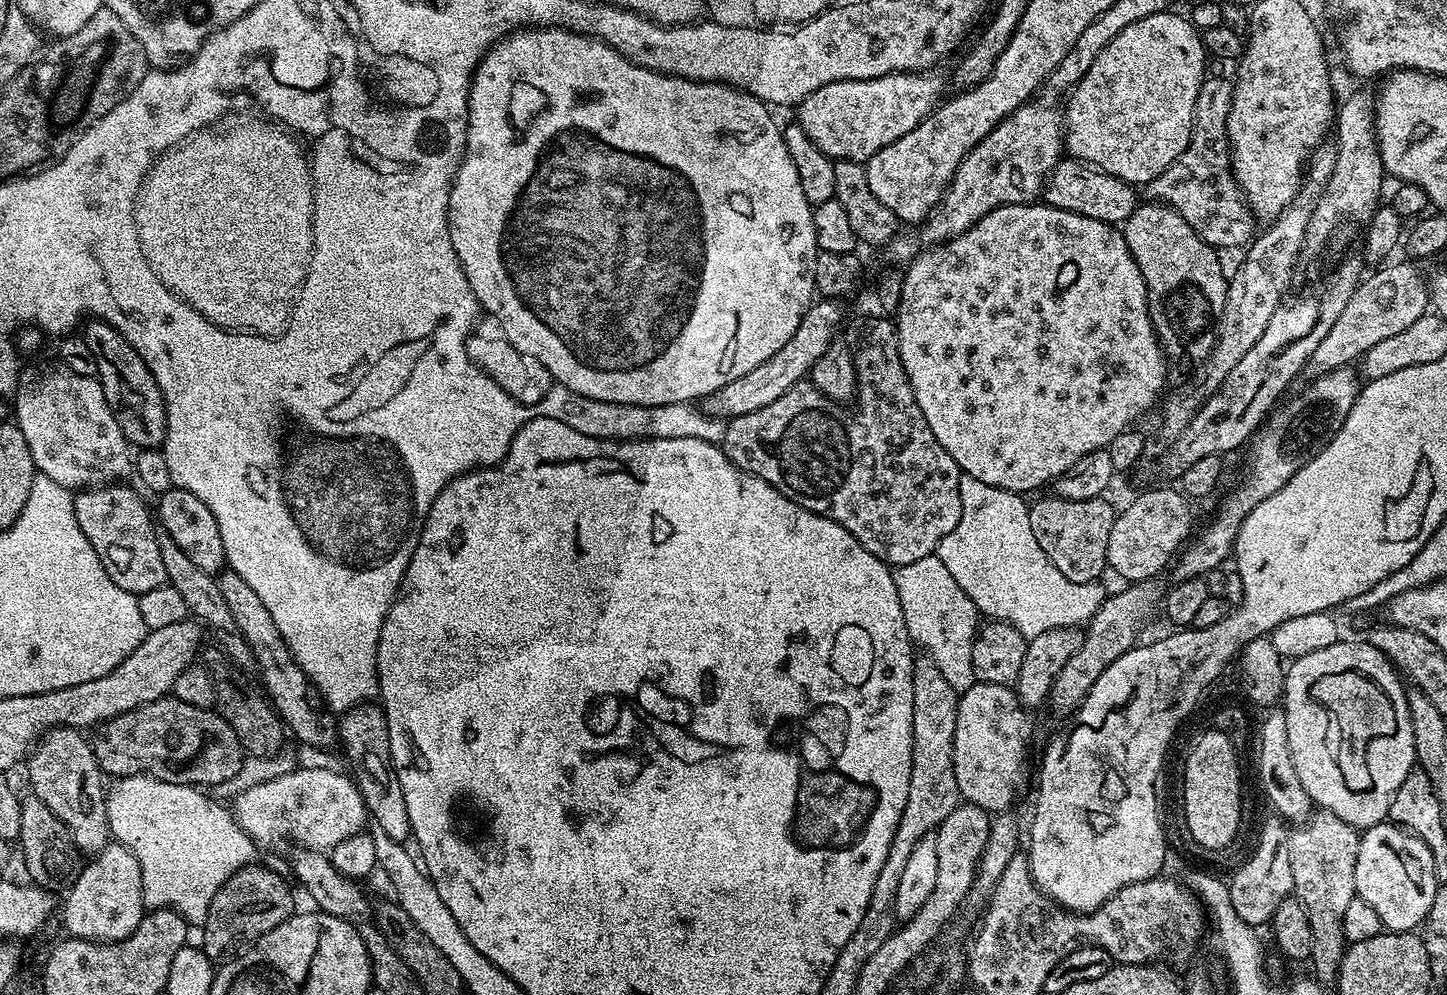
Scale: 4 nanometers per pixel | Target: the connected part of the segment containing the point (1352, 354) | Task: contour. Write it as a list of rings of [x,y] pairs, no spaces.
[[[1406,262],[1383,265],[1375,269],[1374,274],[1361,279],[1332,329],[1309,356],[1304,369],[1307,377],[1321,376],[1334,369],[1351,365],[1354,362],[1352,360],[1357,361],[1363,357],[1366,350],[1375,343],[1382,342],[1385,338],[1392,338],[1399,331],[1412,326],[1418,318],[1427,315],[1431,303],[1427,281],[1423,274],[1421,276],[1416,271],[1415,263]]]

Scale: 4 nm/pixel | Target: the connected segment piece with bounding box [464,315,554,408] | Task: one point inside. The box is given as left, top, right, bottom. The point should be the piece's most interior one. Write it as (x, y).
(527, 381)

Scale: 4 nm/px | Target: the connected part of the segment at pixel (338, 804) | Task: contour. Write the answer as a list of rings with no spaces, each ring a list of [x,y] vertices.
[[[296,768],[265,784],[249,783],[248,788],[239,792],[231,801],[230,808],[242,831],[260,846],[293,840],[300,848],[330,850],[338,842],[342,842],[342,838],[357,836],[365,827],[364,820],[366,824],[362,794],[356,787],[355,779],[351,775],[343,776],[332,768]]]

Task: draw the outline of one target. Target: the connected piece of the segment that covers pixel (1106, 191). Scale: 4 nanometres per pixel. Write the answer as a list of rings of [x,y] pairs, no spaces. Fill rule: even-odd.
[[[1062,158],[1044,184],[1042,200],[1051,208],[1061,208],[1067,212],[1082,214],[1086,218],[1094,218],[1098,222],[1120,226],[1126,218],[1130,218],[1130,214],[1134,214],[1138,203],[1136,192],[1133,185],[1114,178],[1114,174],[1106,174],[1102,169],[1084,164],[1081,160]]]

